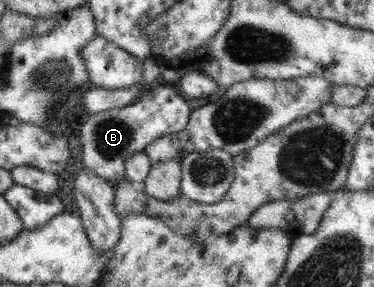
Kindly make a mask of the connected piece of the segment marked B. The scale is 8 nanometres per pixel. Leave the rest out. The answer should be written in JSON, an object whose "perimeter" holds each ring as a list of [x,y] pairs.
{"perimeter":[[[155,84],[147,89],[141,97],[138,97],[127,106],[110,108],[109,110],[89,115],[89,118],[83,122],[82,130],[79,130],[83,147],[81,162],[83,162],[83,166],[88,172],[90,170],[93,174],[104,178],[112,184],[124,180],[126,176],[124,167],[126,157],[131,156],[133,153],[144,151],[150,142],[155,142],[155,139],[160,136],[183,130],[190,119],[191,111],[187,104],[187,98],[177,88]]]}

